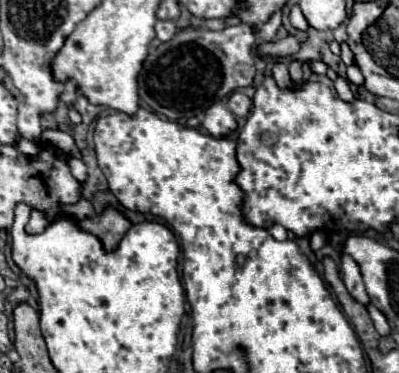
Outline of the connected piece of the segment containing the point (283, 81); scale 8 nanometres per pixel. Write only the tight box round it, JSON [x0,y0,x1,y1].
[273,62,291,86]

